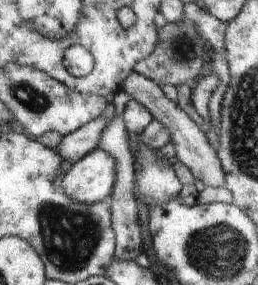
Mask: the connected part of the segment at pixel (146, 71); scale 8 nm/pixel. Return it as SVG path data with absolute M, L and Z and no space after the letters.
M188 18L180 23L167 23L158 30L159 45L154 53L135 66L135 73L151 79L160 88L164 85L195 84L206 73L206 66L212 60L212 49L204 43L195 28Z

